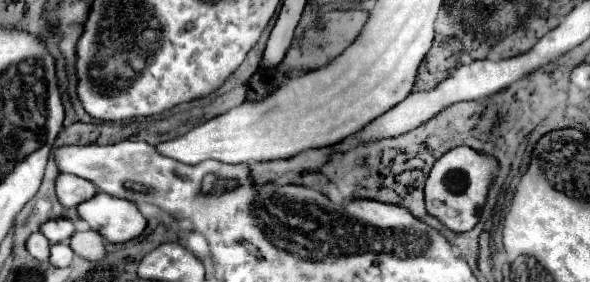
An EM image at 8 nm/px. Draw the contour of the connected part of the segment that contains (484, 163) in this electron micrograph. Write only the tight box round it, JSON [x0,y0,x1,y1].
[424,146,498,232]

